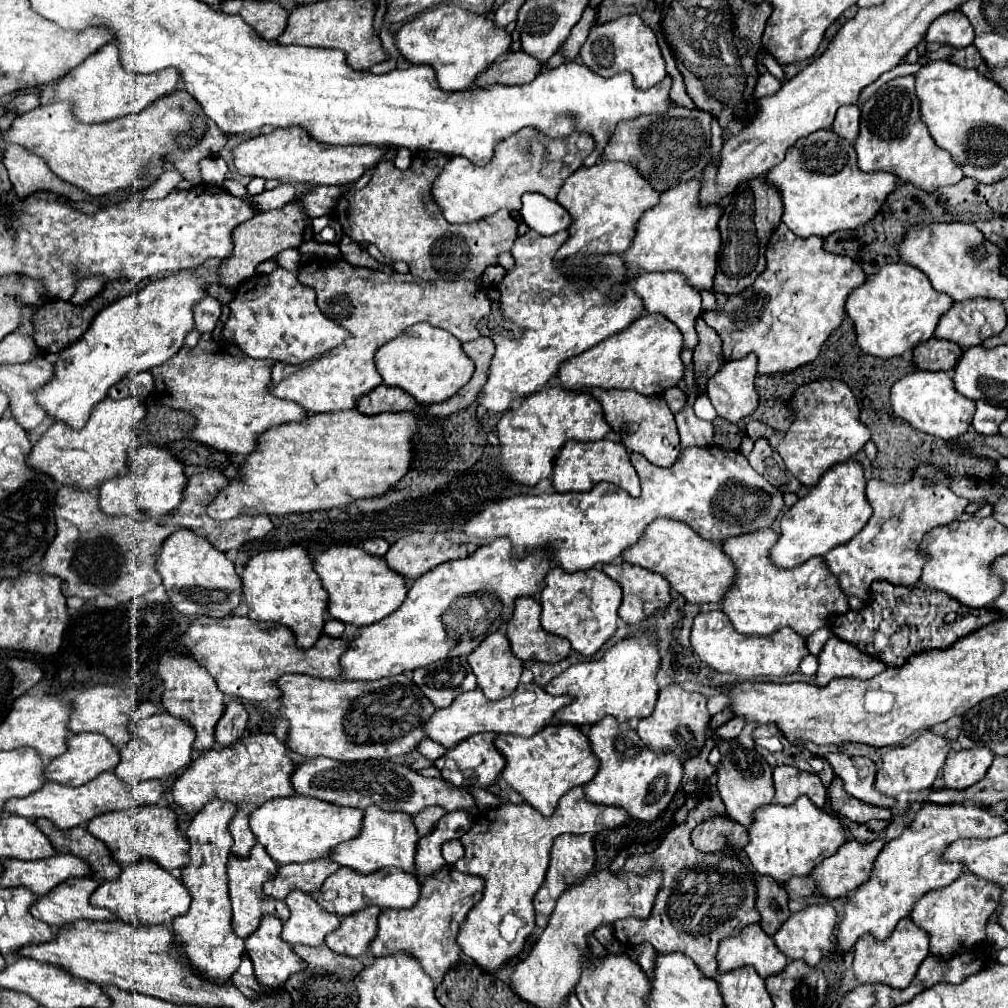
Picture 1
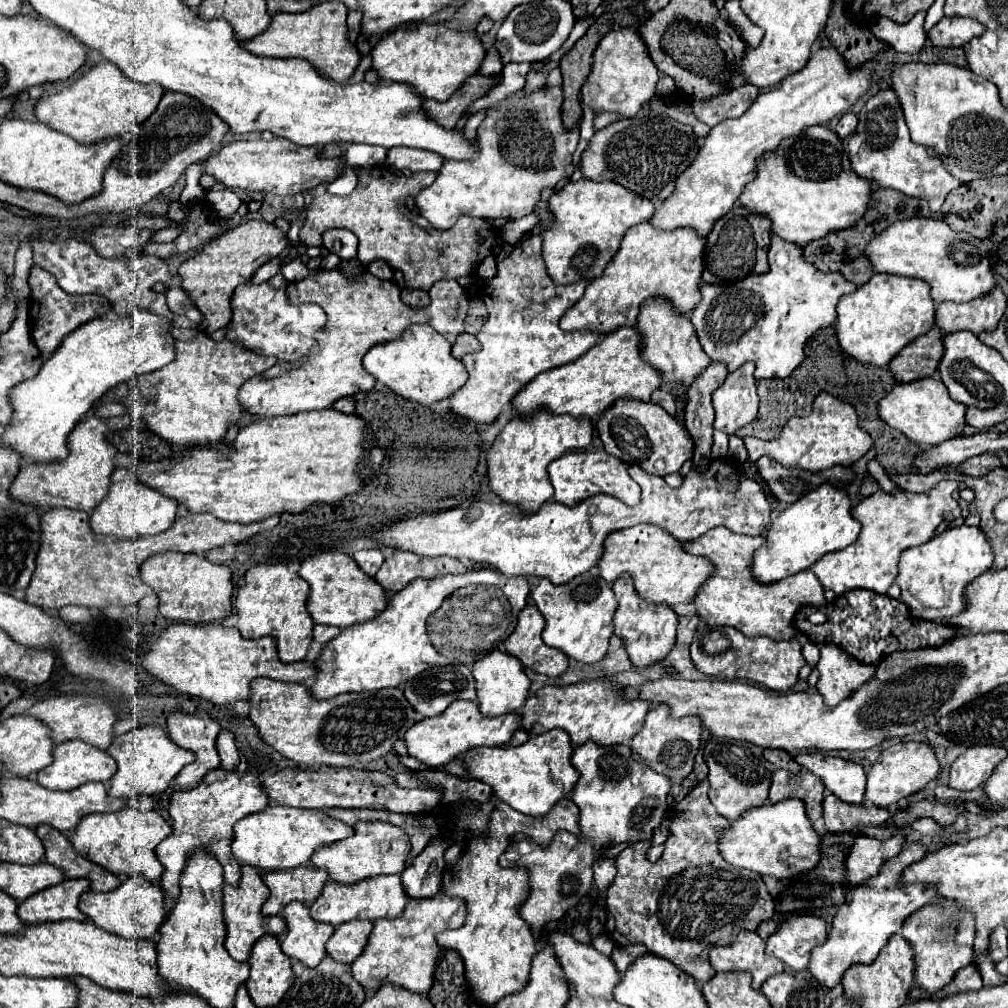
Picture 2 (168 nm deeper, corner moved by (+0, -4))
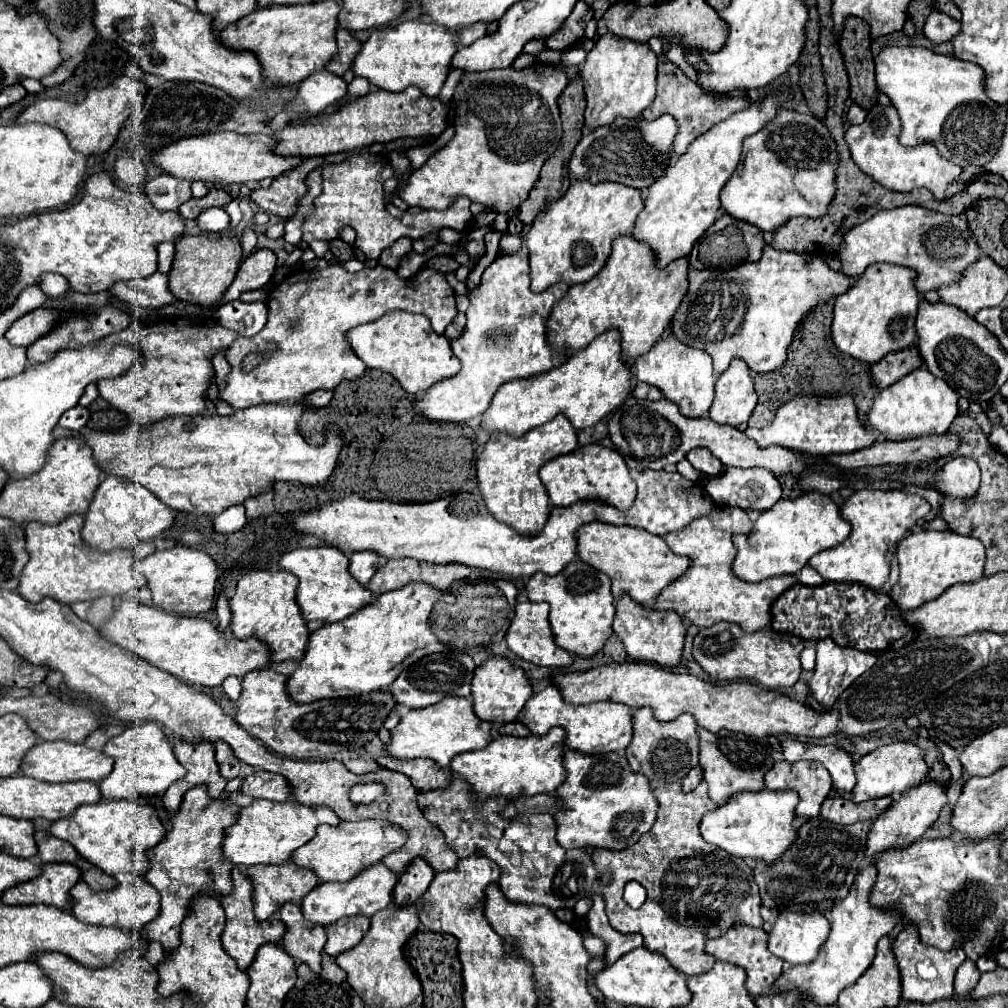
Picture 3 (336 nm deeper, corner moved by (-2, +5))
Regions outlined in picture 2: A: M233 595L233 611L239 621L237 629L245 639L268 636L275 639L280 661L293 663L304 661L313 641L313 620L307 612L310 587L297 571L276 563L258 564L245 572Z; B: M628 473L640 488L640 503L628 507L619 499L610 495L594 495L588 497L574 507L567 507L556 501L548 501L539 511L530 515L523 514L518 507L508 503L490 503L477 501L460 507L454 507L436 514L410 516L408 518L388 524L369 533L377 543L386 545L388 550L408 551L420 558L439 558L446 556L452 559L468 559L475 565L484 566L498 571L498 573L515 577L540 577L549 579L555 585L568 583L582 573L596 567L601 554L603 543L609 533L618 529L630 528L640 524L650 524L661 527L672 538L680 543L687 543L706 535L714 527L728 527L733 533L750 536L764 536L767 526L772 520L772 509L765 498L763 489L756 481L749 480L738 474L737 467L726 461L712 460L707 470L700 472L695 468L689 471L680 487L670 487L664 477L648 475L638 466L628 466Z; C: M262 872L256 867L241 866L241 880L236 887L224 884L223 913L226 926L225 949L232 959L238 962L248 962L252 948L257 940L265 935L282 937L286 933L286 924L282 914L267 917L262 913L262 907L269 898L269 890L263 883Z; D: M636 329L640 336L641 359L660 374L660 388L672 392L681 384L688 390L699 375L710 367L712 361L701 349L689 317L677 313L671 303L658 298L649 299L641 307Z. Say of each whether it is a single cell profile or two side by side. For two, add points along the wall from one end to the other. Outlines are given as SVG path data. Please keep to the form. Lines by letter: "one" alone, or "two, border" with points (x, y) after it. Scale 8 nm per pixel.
A: one
B: one
C: one
D: one

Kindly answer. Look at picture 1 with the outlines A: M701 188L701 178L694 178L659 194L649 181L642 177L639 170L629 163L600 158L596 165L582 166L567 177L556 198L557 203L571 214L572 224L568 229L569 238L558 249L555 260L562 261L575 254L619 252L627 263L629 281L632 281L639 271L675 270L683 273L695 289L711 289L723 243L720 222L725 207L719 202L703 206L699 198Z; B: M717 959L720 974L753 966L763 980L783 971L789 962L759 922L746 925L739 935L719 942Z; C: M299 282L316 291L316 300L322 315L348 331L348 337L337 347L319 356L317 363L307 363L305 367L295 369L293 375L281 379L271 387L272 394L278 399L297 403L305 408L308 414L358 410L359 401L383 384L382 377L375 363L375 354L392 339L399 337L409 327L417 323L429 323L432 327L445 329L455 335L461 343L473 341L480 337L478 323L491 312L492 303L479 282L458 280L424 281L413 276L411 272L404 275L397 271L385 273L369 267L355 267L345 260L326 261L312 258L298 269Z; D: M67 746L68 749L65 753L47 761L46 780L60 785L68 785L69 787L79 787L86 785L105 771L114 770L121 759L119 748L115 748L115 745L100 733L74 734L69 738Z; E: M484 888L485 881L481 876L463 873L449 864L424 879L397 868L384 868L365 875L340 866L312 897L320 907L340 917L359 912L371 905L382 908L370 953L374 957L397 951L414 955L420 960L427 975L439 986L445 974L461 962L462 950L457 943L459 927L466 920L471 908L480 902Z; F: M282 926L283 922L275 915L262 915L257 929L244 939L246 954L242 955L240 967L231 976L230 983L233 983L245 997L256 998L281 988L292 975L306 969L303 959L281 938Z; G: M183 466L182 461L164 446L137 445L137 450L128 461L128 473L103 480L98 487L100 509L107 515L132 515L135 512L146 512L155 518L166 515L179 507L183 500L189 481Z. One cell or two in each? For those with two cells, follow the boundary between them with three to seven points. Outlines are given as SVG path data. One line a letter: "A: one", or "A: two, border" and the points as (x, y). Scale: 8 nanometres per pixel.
A: two, border (660, 194), (659, 200), (638, 219), (632, 242), (623, 254)
B: one
C: one
D: one
E: two, border (421, 879), (420, 894), (412, 906), (405, 909), (382, 910)
F: two, border (246, 953), (252, 963), (254, 977), (269, 990)
G: one

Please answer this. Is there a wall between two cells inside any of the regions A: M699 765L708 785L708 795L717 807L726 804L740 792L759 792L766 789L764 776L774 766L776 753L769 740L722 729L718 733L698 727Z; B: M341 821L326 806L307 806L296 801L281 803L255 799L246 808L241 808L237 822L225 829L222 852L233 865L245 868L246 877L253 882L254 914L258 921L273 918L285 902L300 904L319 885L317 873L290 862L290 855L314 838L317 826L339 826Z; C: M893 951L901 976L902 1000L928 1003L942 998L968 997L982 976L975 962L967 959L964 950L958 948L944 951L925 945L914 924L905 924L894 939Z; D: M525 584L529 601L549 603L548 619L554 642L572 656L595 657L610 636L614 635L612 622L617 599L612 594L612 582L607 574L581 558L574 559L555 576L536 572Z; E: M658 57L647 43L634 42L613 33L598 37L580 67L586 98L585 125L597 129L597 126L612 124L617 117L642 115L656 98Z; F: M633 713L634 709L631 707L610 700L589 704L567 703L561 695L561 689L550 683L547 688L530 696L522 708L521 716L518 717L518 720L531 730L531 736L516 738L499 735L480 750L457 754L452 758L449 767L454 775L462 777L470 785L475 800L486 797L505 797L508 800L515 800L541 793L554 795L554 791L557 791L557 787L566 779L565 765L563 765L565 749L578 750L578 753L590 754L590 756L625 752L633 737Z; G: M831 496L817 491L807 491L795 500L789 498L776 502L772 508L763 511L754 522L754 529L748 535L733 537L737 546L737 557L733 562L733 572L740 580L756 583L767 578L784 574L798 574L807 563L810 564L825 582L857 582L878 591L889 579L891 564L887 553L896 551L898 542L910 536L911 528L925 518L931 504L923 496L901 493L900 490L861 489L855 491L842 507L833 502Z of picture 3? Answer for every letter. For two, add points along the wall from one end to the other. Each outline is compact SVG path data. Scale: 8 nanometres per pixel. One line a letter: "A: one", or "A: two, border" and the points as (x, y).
A: one
B: two, border (289, 861), (287, 860), (282, 863), (257, 863), (245, 868)
C: two, border (966, 958), (954, 973), (954, 996)
D: one
E: one
F: two, border (532, 733), (542, 735), (552, 727), (559, 725), (565, 731), (564, 746), (566, 748)
G: two, border (840, 507), (840, 515), (850, 525), (848, 536), (838, 544), (818, 551), (808, 562)

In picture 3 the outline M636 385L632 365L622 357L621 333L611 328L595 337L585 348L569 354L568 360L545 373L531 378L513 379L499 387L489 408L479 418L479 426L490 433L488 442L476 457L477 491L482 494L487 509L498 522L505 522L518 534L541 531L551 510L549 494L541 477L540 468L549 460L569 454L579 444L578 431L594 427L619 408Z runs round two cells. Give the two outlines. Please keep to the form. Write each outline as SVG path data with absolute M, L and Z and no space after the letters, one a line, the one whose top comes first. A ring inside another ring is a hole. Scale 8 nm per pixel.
M611 328L595 337L585 348L569 354L568 360L558 368L531 378L513 379L501 385L497 394L494 394L489 408L480 416L479 426L489 433L502 432L521 437L528 430L553 420L560 413L567 416L577 431L582 431L585 428L596 426L601 420L607 420L607 417L619 408L628 396L632 395L635 385L633 367L628 365L622 357L621 333L616 328Z
M557 414L542 426L528 430L521 437L492 432L488 442L476 457L477 491L482 494L487 509L498 522L505 522L518 534L541 531L551 510L549 494L541 477L540 468L549 460L569 454L579 444L578 431L564 414Z

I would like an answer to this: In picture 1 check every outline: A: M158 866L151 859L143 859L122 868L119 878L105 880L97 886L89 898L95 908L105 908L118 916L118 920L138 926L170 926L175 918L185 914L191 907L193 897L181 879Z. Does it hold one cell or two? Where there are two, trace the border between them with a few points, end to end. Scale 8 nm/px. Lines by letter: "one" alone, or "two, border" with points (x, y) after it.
A: one

